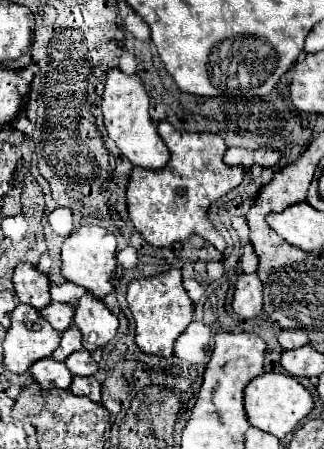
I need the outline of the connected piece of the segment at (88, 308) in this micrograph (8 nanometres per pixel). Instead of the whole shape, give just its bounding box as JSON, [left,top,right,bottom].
[74,293,118,351]

